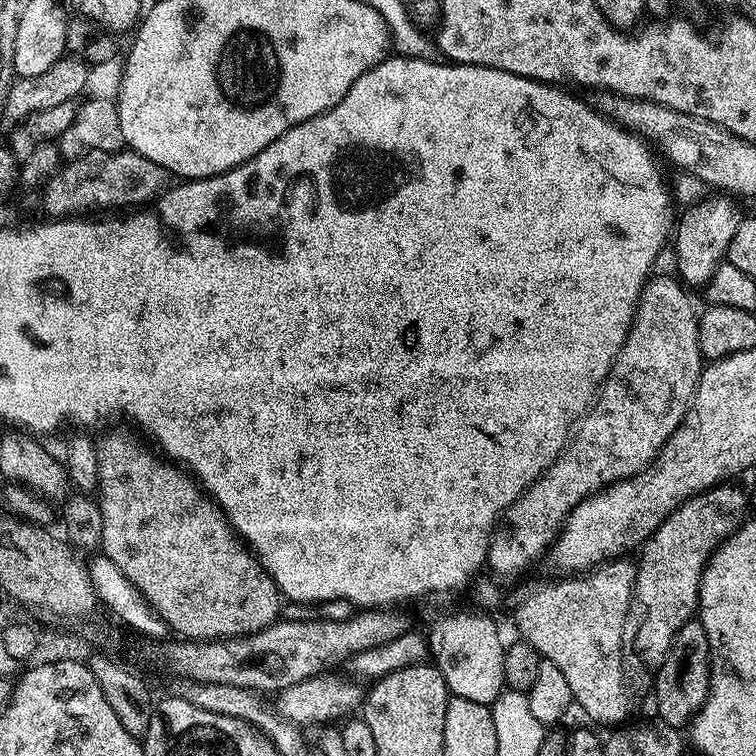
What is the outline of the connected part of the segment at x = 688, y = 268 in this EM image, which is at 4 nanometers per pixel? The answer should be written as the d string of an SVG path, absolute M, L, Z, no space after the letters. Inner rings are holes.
M707 198L692 207L685 207L674 225L675 271L689 289L703 289L710 282L716 267L725 263L730 238L734 238L734 230L738 230L742 219L741 213L736 213L730 203L712 200Z

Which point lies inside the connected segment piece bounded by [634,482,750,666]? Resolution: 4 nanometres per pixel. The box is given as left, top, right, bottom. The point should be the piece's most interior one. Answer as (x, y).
(672, 561)

